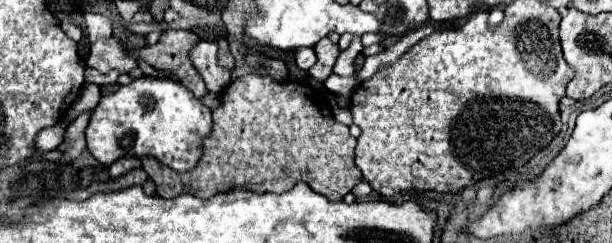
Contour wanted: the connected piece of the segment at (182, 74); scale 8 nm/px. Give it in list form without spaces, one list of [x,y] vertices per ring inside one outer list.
[[[164,30],[160,40],[154,46],[144,46],[142,50],[134,50],[132,56],[142,56],[156,70],[174,72],[180,82],[196,96],[202,98],[208,93],[202,76],[194,68],[190,60],[190,50],[200,42],[200,38],[192,30]]]

